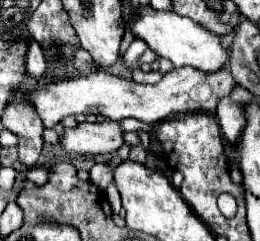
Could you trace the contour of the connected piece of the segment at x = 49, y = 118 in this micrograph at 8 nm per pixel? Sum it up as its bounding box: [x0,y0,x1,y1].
[27,68,235,128]

